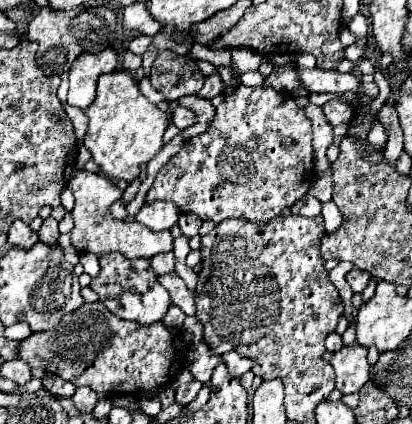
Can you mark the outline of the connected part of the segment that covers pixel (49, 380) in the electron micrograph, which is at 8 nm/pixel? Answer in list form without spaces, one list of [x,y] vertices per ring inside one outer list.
[[[47,374],[43,376],[43,388],[53,394],[53,396],[61,396],[61,398],[71,398],[73,392],[75,392],[75,386],[59,376],[53,376],[53,374]]]

